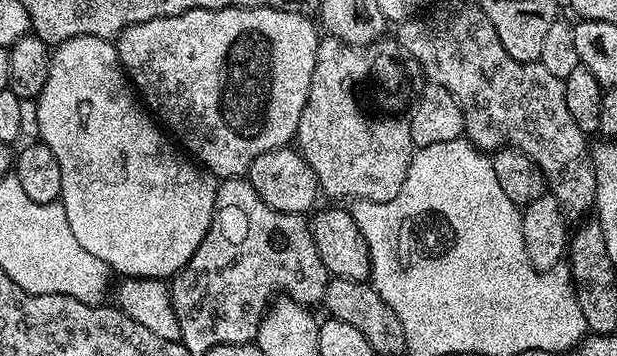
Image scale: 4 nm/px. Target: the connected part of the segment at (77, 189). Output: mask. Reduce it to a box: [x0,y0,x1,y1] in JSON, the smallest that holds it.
[36,36,219,278]

